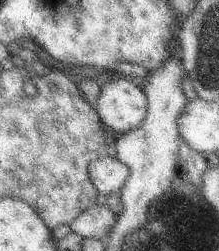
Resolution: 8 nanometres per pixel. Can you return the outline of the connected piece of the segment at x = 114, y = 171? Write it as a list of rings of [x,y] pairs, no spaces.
[[[103,156],[89,165],[88,175],[95,190],[107,196],[122,192],[130,170],[119,159]]]

